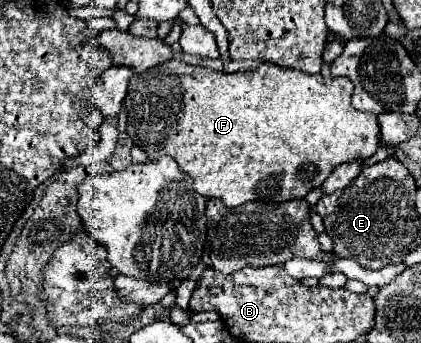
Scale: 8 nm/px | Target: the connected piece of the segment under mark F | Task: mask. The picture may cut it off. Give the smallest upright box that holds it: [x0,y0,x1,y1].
[124,59,380,207]

